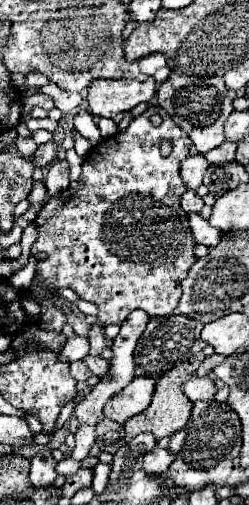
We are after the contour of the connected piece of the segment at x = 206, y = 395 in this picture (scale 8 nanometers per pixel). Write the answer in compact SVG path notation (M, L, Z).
M199 376L189 378L187 382L183 382L183 390L191 402L197 402L197 400L211 402L215 396L215 384L207 376L205 378L199 378Z

